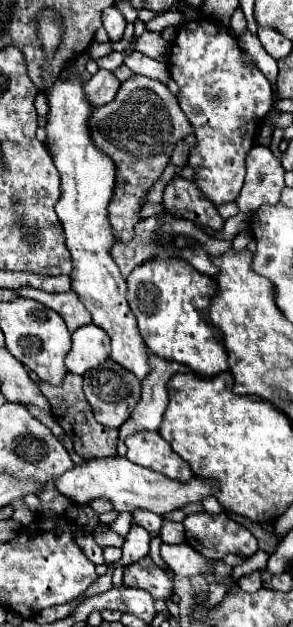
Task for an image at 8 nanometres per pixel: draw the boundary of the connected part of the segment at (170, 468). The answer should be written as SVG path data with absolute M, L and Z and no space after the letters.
M139 431L125 439L127 459L135 465L153 469L167 475L169 479L187 481L193 477L193 471L187 461L183 461L165 439L155 431Z

